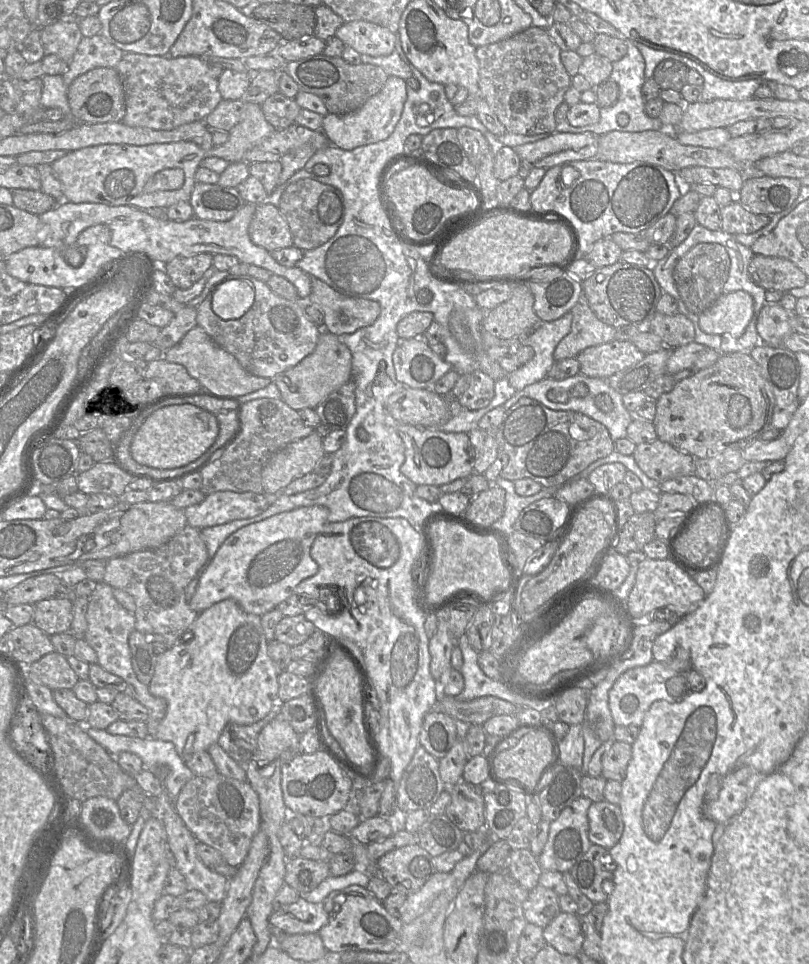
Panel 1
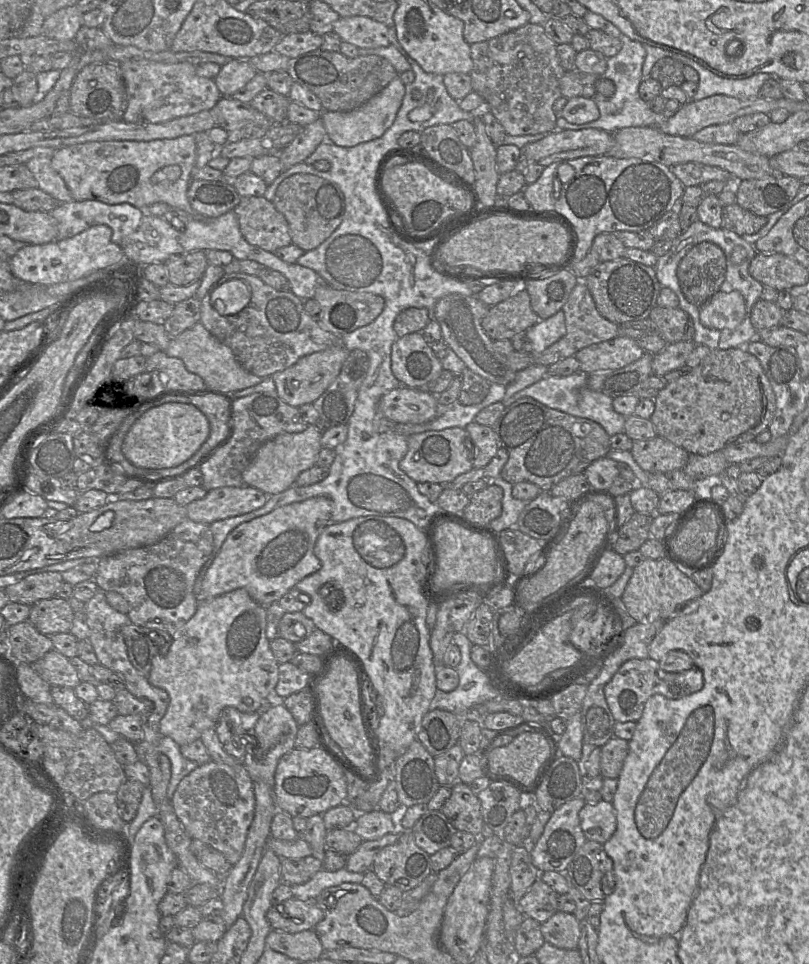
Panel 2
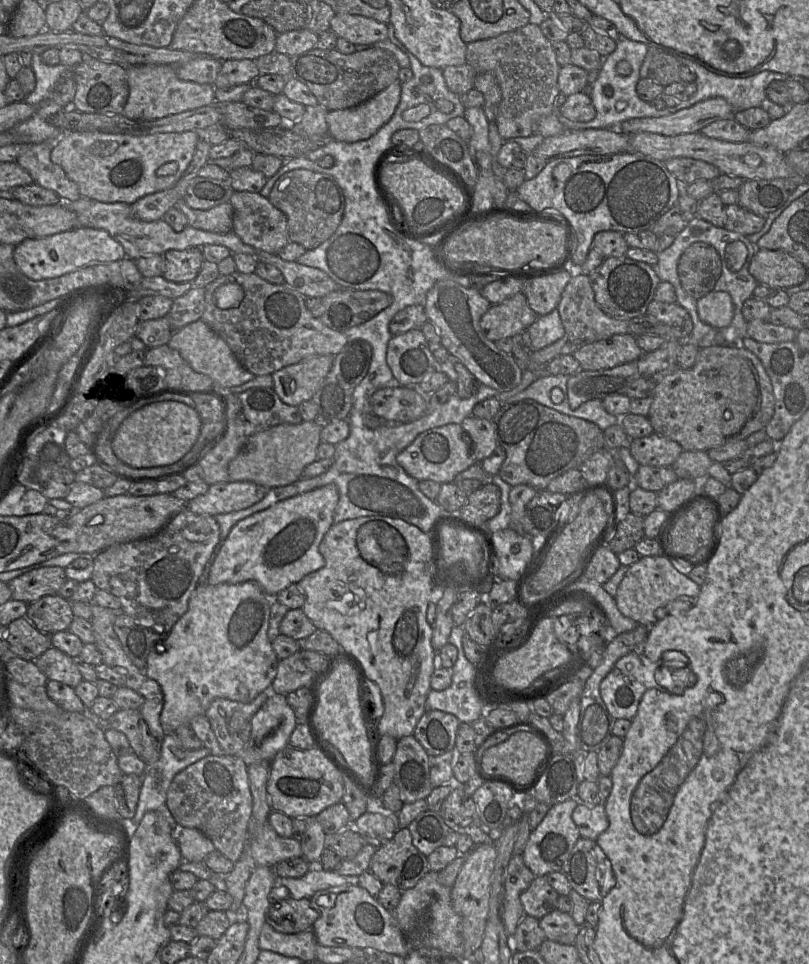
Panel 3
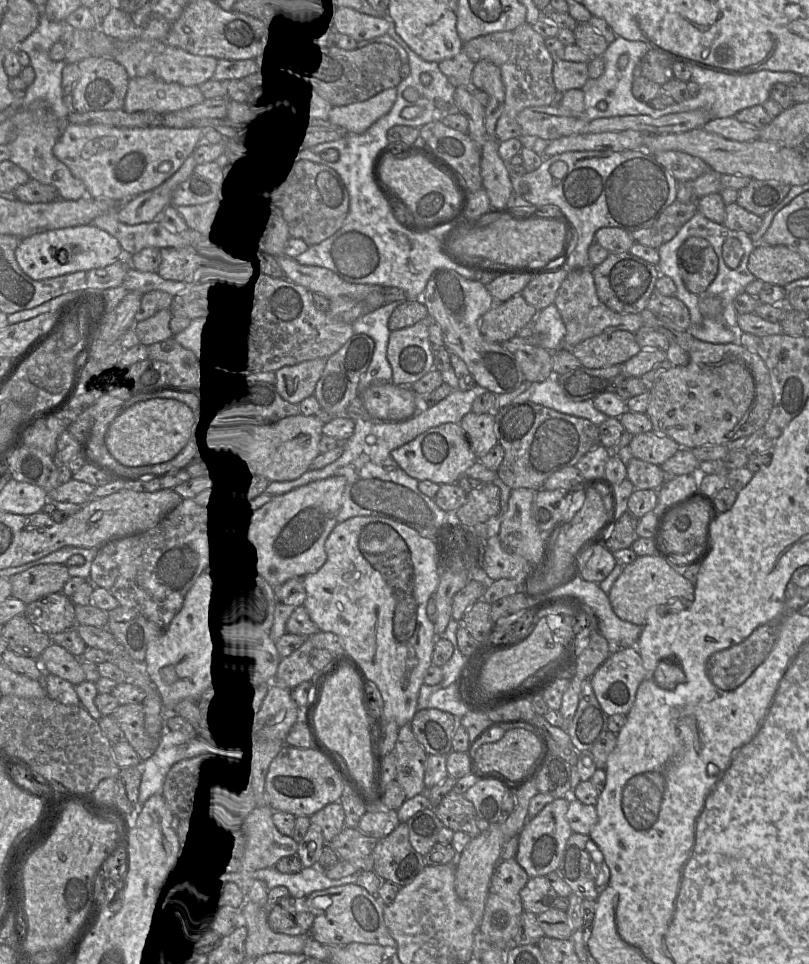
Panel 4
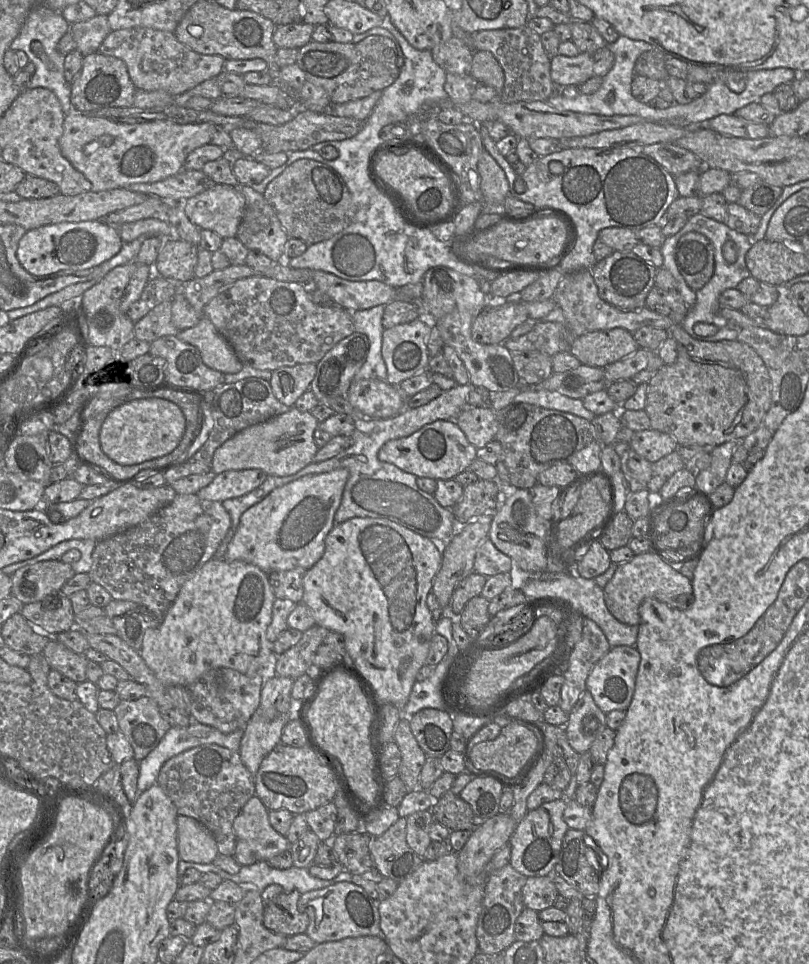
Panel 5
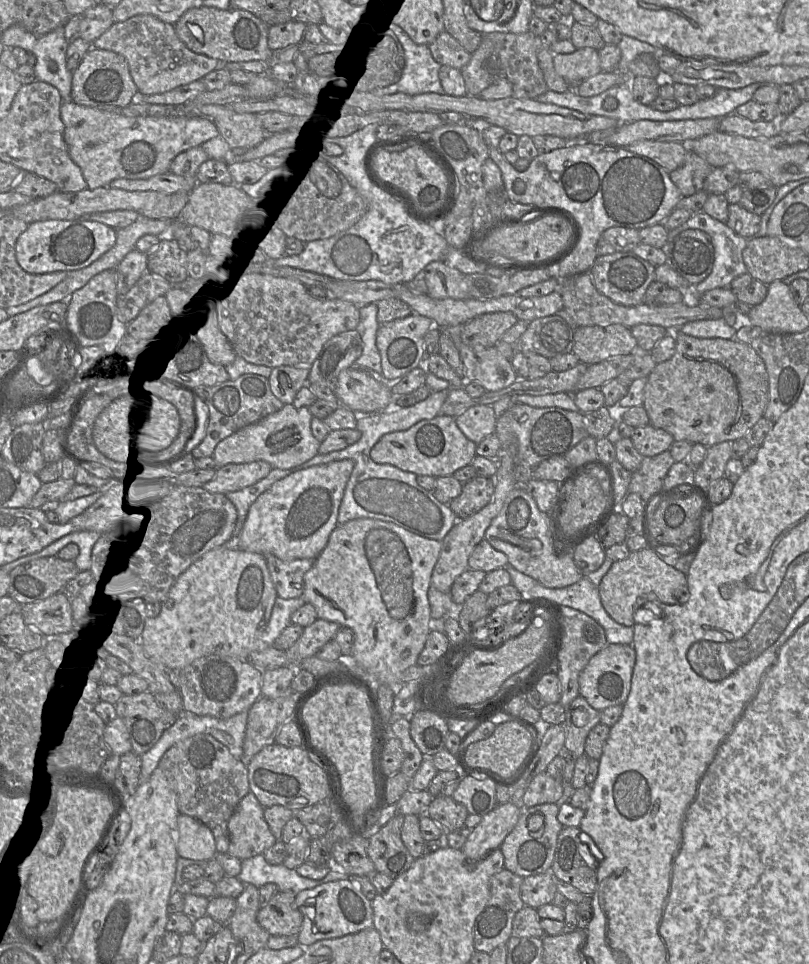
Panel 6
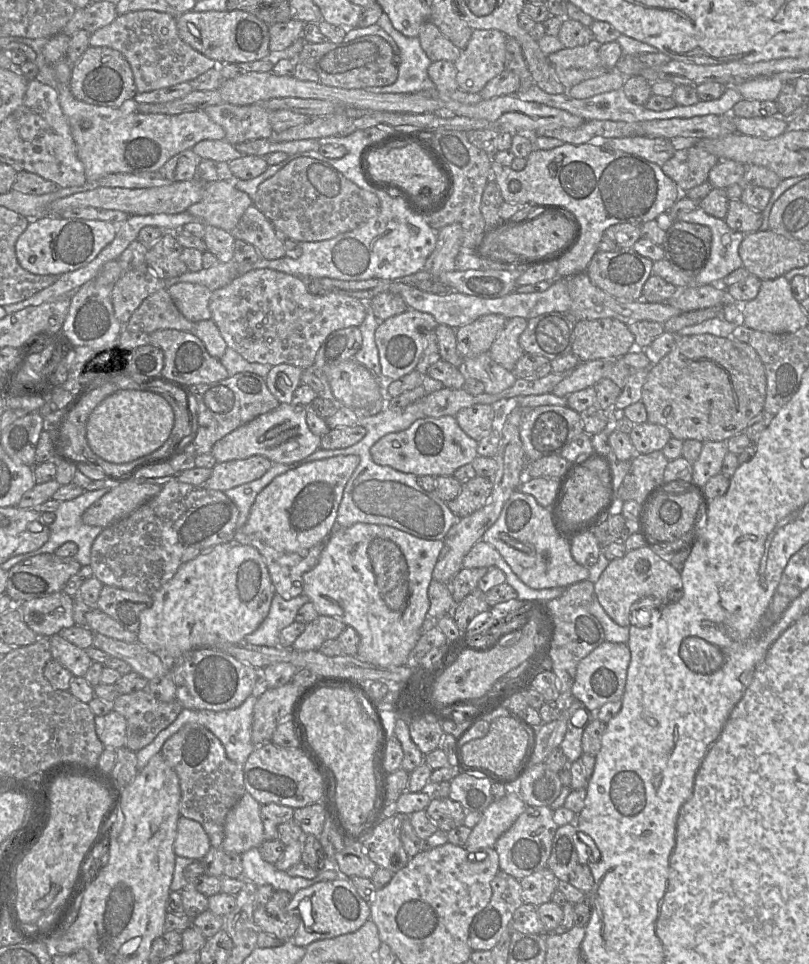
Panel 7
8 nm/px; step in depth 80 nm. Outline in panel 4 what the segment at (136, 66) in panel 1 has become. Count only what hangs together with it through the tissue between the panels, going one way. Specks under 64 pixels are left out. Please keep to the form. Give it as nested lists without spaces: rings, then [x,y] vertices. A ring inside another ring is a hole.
[[[154,76],[136,77],[129,81],[124,110],[166,114],[201,104],[205,100],[197,86],[167,83]]]

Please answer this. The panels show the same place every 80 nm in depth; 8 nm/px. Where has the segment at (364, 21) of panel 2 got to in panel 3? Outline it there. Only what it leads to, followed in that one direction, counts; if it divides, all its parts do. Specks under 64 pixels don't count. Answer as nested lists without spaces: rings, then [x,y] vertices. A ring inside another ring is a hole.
[[[336,13],[330,29],[354,45],[373,44],[388,39],[388,24],[372,18],[348,13]]]

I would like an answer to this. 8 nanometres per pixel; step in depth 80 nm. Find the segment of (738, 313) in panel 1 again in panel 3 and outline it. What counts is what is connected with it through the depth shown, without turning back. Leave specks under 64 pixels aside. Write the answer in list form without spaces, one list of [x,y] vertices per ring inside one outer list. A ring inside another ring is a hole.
[[[711,291],[697,300],[699,318],[716,329],[729,326],[734,316],[733,301],[725,291]]]

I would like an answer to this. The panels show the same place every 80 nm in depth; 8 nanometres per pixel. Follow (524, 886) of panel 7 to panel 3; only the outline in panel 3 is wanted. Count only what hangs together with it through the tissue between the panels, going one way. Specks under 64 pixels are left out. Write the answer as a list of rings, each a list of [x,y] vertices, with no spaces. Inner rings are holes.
[[[538,876],[521,893],[520,901],[525,914],[539,920],[551,911],[557,910],[559,896],[547,882],[545,876]]]

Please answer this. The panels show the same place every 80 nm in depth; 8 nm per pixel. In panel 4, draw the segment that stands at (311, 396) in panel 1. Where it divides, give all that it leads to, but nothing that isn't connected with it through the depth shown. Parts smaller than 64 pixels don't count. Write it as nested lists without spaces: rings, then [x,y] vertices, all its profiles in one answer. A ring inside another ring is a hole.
[[[315,358],[272,371],[273,387],[283,400],[298,405],[313,395],[326,362],[327,358]]]

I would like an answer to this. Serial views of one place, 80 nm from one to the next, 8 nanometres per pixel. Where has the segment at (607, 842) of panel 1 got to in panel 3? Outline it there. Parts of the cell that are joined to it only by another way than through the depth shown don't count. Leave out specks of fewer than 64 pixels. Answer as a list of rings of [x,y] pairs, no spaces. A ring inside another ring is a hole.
[[[579,803],[572,813],[572,819],[580,836],[594,841],[609,826],[603,803],[597,805]]]

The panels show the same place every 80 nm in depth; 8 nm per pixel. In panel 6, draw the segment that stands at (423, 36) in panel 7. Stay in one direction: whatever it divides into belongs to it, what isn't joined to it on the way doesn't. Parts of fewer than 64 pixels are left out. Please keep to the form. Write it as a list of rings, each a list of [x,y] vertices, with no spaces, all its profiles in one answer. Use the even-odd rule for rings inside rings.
[[[441,32],[428,45],[432,57],[440,65],[450,66],[461,70],[470,60],[471,54],[448,32]]]

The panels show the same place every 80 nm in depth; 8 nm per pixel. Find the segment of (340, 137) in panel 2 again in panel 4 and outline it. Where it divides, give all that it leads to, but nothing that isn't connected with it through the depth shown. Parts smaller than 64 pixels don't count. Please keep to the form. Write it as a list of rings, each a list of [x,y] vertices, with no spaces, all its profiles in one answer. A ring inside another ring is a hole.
[[[389,88],[366,101],[331,108],[327,121],[349,134],[362,134],[391,110],[396,95],[396,88]]]

